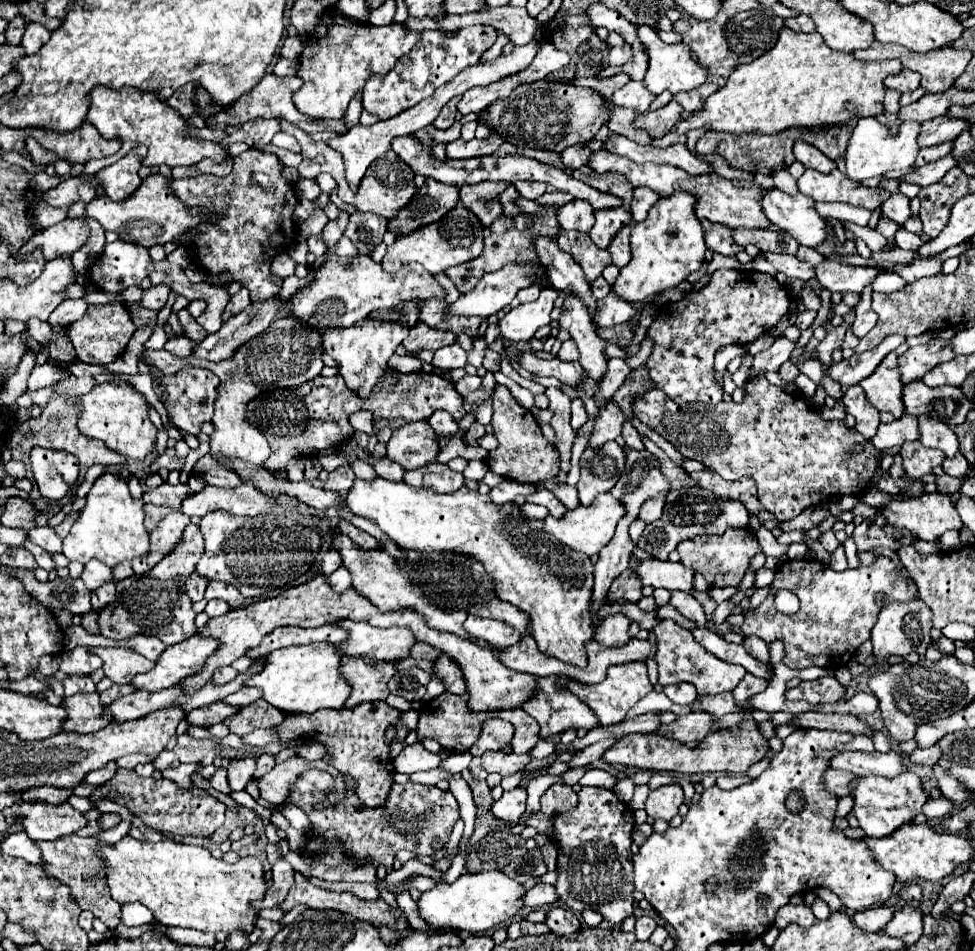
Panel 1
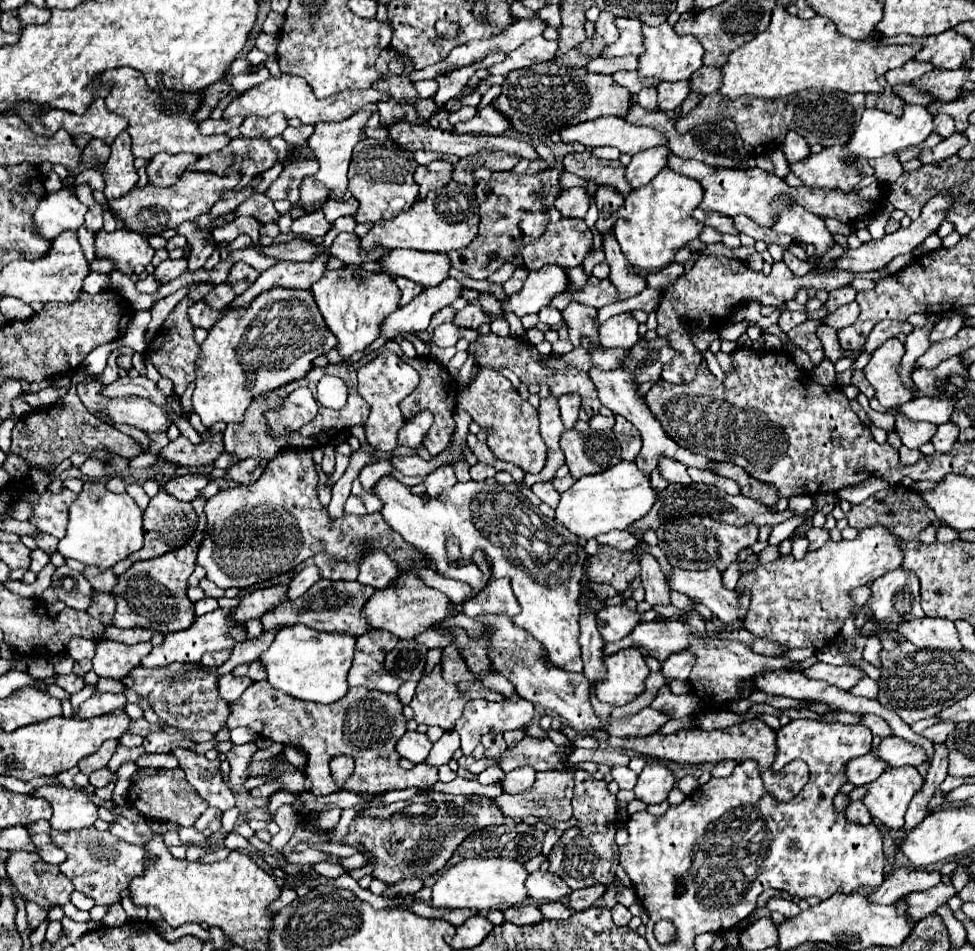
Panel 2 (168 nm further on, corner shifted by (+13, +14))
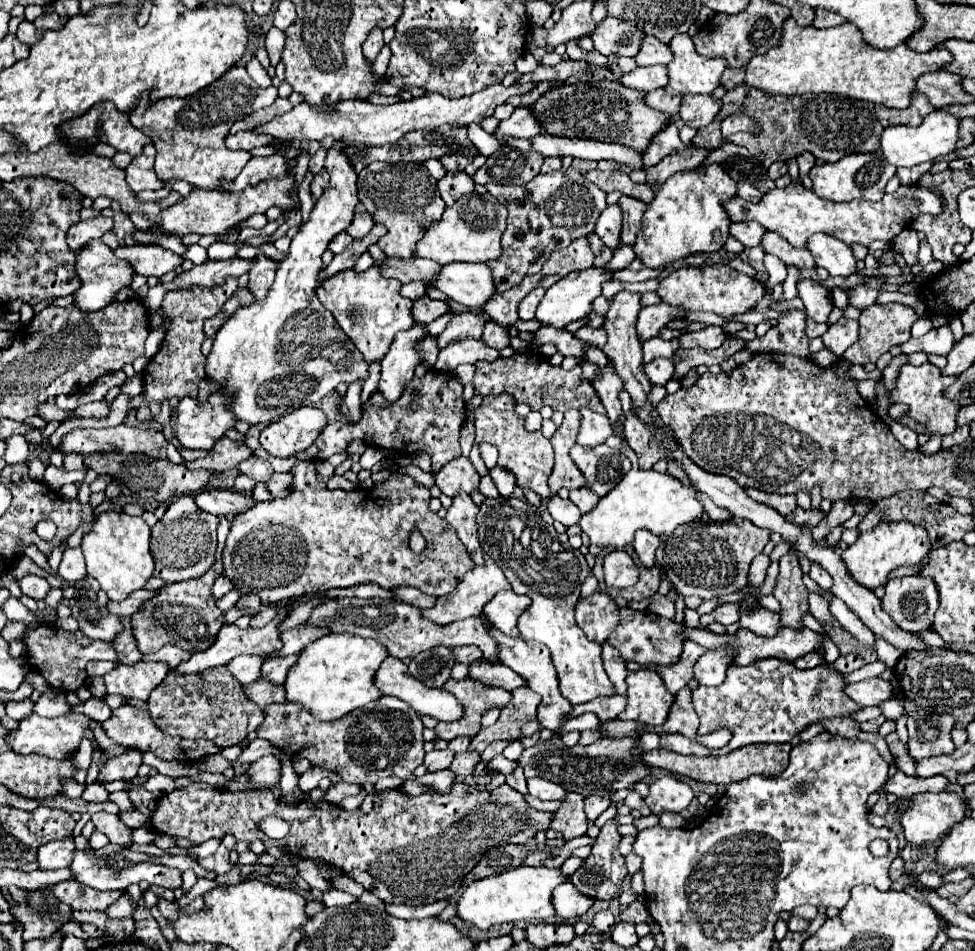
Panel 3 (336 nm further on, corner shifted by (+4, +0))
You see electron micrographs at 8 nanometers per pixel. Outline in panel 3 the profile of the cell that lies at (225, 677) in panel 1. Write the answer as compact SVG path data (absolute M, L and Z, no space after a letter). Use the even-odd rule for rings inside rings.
M240 655L240 657L232 659L226 667L230 667L230 673L238 681L242 681L242 685L248 685L248 683L260 679L260 675L262 675L262 671L260 671L262 663L264 663L262 657L256 657L256 655Z

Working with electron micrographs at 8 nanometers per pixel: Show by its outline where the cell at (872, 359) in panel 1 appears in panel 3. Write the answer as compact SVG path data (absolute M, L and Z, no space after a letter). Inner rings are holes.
M942 325L940 329L932 329L928 331L924 337L910 337L906 343L900 345L902 353L936 353L936 355L948 355L952 351L952 347L956 345L956 337L950 329L950 325Z

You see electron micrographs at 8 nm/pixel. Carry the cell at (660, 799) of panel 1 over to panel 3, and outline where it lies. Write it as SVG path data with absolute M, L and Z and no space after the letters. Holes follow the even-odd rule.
M664 775L650 785L650 795L644 799L644 803L652 809L652 813L660 815L664 811L680 813L690 805L692 799L694 791L688 783L676 779L674 775Z

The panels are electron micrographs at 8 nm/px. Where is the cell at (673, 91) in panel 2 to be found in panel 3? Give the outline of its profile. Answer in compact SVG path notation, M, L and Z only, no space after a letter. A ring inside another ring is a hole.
M684 95L680 117L686 125L700 129L714 121L718 111L722 109L720 99L712 99L712 95Z

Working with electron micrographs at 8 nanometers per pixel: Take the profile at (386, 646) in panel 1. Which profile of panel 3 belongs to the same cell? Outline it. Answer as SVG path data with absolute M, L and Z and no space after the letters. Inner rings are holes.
M486 555L484 561L486 563L482 567L474 567L472 571L468 571L452 593L448 593L446 597L440 597L438 603L436 603L436 607L422 611L422 615L426 615L426 619L430 619L434 623L440 623L440 625L462 621L462 619L468 619L468 617L476 617L476 615L480 615L480 611L484 609L484 605L494 599L494 595L498 591L510 589L510 583L508 583L506 575L502 573L500 565L490 555Z

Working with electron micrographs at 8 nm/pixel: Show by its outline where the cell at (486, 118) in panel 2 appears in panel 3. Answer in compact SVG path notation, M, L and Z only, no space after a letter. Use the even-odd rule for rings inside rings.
M518 107L510 119L500 121L496 139L504 141L504 137L522 137L530 139L542 131L542 125L538 123L538 117L530 111L530 107Z

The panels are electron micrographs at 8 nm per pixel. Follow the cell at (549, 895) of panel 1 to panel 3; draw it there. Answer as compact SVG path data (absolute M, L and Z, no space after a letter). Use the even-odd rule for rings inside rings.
M562 883L554 889L556 915L560 915L568 921L582 917L592 905L594 905L594 899L582 895L572 883Z

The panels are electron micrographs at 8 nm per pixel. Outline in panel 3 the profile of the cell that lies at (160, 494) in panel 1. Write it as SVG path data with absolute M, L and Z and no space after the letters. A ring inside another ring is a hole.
M206 489L200 491L196 497L198 507L212 515L238 515L248 511L256 501L252 495L244 495L238 491L220 491L220 489Z

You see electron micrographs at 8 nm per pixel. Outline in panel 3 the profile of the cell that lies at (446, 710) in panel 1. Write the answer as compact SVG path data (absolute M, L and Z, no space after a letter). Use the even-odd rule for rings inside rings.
M470 677L466 679L448 679L444 685L456 699L466 703L466 717L456 723L438 723L436 733L440 739L452 741L458 735L474 737L480 731L480 719L490 707L504 707L510 701L510 693L498 687L488 687Z

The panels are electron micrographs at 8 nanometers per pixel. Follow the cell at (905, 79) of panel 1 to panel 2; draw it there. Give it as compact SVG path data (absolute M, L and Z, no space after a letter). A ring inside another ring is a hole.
M907 61L897 69L891 69L885 73L885 79L889 81L889 85L897 85L897 83L911 83L915 79L919 79L921 75L929 73L933 69L931 63L919 63L919 61Z

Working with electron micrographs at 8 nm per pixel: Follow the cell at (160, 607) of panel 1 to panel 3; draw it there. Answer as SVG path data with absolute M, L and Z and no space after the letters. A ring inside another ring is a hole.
M218 557L214 567L202 579L190 579L190 583L170 583L146 603L146 609L134 613L134 639L142 653L154 653L164 645L176 645L190 653L206 651L216 641L220 627L224 625L224 611L216 607L216 597L212 595L214 581L224 573L222 559Z

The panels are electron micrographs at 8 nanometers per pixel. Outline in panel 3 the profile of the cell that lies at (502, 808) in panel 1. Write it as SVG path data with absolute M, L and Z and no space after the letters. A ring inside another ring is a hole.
M534 777L534 779L528 779L528 793L542 801L548 801L548 799L562 799L566 795L566 789L548 779Z

